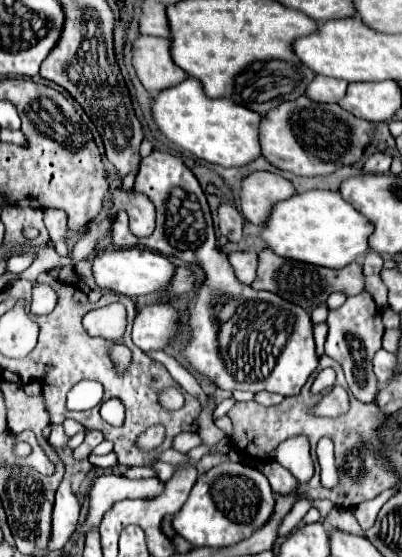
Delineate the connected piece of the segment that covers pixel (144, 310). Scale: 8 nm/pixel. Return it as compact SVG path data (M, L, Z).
M147 303L137 307L131 337L141 351L163 349L177 331L177 313L167 303Z

